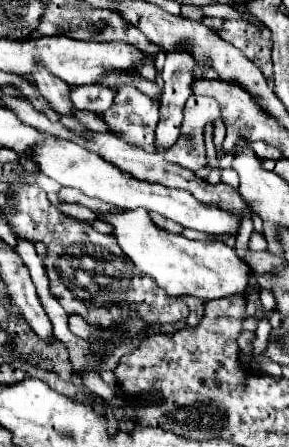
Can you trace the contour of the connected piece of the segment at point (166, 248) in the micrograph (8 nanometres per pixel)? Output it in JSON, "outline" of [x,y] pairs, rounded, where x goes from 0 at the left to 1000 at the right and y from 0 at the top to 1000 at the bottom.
{"outline":[[[446,470],[426,479],[384,479],[384,483],[343,483],[343,492],[377,497],[391,506],[391,528],[405,532],[419,559],[460,582],[460,591],[509,617],[529,617],[529,626],[592,662],[626,662],[626,658],[654,658],[675,662],[702,676],[744,671],[744,667],[772,667],[792,658],[827,658],[834,667],[855,671],[862,662],[862,595],[848,586],[827,582],[827,573],[813,568],[806,555],[779,550],[772,541],[696,541],[696,537],[647,537],[626,523],[592,523],[578,515],[557,515],[529,501],[529,492],[516,488],[509,470]]]}

